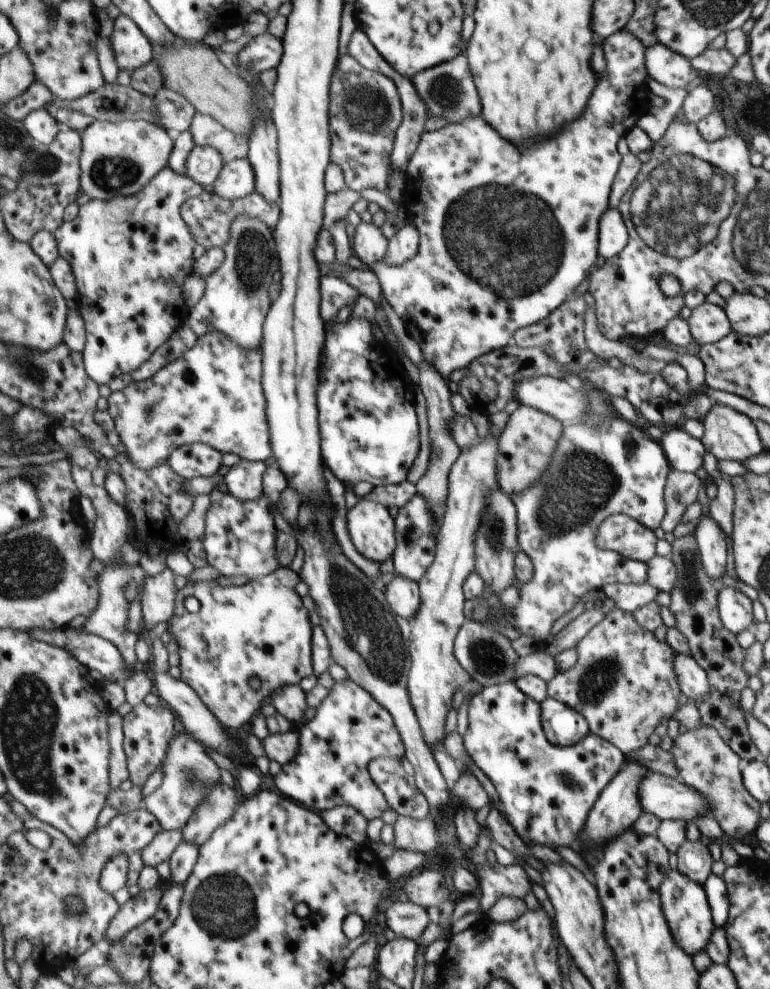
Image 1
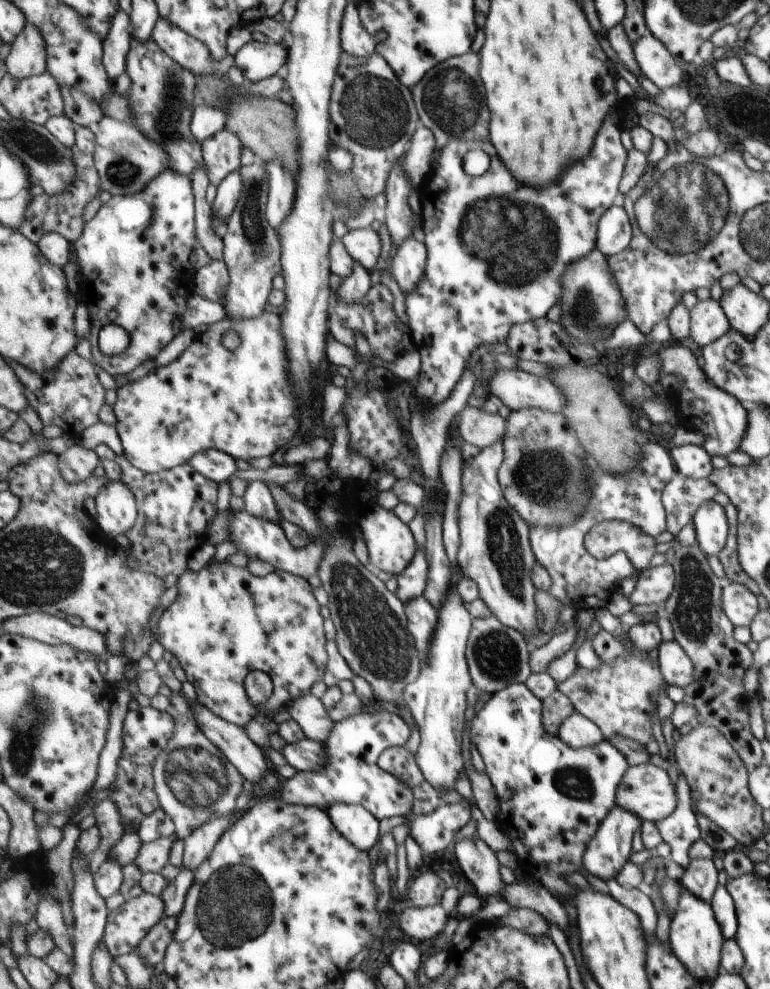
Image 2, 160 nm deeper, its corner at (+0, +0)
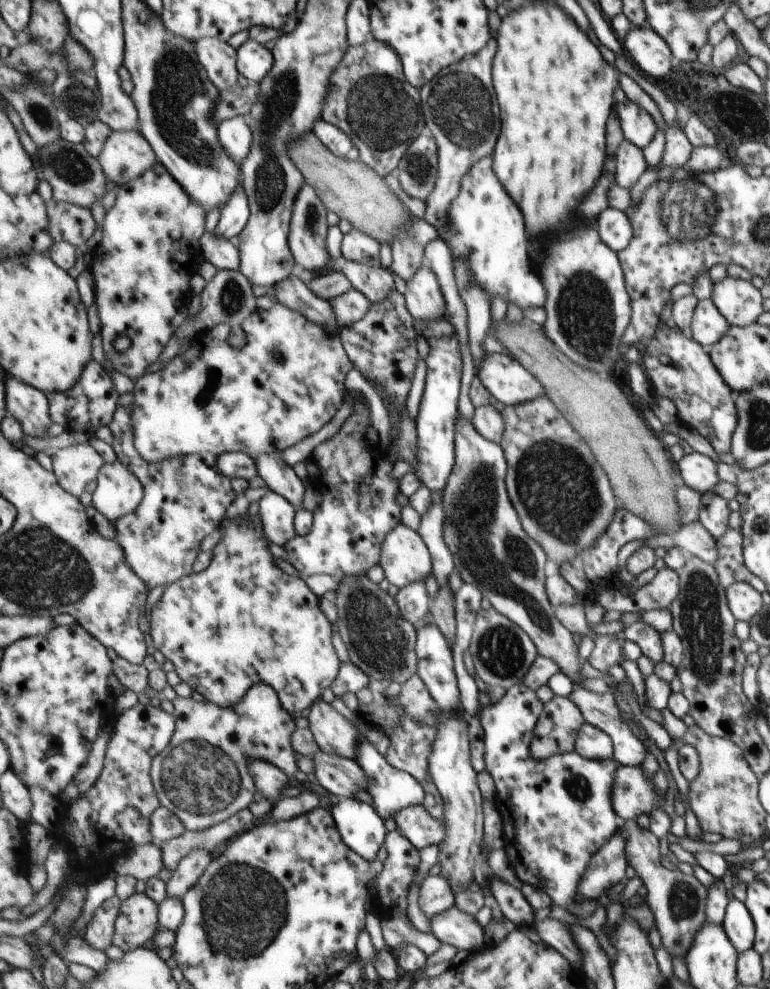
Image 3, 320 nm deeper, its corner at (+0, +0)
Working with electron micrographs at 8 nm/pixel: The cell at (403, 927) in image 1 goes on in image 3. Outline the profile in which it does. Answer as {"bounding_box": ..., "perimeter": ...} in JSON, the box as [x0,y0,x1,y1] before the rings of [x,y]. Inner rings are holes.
{"bounding_box":[431,906,486,952],"perimeter":[[[457,906],[431,917],[432,932],[442,943],[455,946],[459,951],[481,952],[486,944],[486,929],[476,916]]]}

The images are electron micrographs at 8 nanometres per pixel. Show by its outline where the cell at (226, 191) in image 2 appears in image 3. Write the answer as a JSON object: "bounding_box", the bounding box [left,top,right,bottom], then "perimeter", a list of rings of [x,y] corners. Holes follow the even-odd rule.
{"bounding_box":[214,180,250,240],"perimeter":[[[240,180],[240,187],[231,197],[229,204],[221,211],[214,233],[221,239],[237,240],[250,219],[250,204],[245,187]]]}

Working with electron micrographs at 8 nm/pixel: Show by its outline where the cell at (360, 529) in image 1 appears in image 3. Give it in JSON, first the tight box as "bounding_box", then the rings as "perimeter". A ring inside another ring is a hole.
{"bounding_box":[380,524,434,589],"perimeter":[[[401,524],[382,546],[380,566],[388,582],[399,589],[424,581],[434,572],[430,548],[419,532]]]}

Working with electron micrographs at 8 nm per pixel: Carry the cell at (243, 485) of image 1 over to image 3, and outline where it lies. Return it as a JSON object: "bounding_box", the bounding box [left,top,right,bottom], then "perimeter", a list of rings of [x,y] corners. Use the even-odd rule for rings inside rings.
{"bounding_box":[258,491,298,547],"perimeter":[[[275,491],[258,500],[259,516],[262,516],[266,537],[281,547],[296,537],[295,521],[298,509],[287,498]]]}

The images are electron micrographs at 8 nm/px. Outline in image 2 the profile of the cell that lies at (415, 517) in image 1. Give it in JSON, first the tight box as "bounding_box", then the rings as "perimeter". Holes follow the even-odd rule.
{"bounding_box":[395,550,429,605],"perimeter":[[[418,550],[411,566],[408,566],[407,570],[398,576],[399,587],[395,596],[403,604],[407,605],[416,598],[424,596],[428,585],[429,565],[428,555]]]}

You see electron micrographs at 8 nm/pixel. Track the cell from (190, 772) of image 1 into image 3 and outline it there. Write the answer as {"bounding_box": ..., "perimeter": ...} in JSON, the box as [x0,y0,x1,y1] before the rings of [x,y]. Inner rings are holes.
{"bounding_box":[151,683,299,831],"perimeter":[[[259,683],[253,686],[235,707],[222,707],[207,700],[197,702],[190,696],[177,697],[173,705],[176,718],[174,738],[169,748],[154,758],[151,776],[162,805],[177,814],[187,829],[200,831],[211,828],[250,806],[256,791],[251,770],[255,759],[273,763],[289,776],[299,772],[295,756],[297,751],[292,743],[294,732],[298,729],[296,716],[282,705],[282,700],[271,685]]]}

